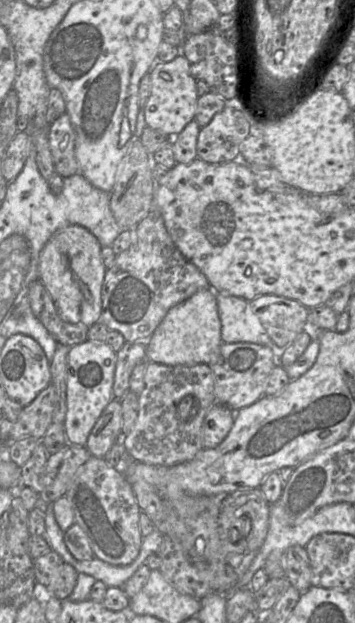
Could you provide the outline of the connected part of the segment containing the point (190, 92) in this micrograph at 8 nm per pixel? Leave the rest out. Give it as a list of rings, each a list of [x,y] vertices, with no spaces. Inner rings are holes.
[[[179,54],[170,62],[156,61],[151,71],[151,91],[144,108],[146,127],[169,136],[169,140],[178,135],[185,126],[195,119],[199,98],[196,78],[190,72],[187,58]]]

